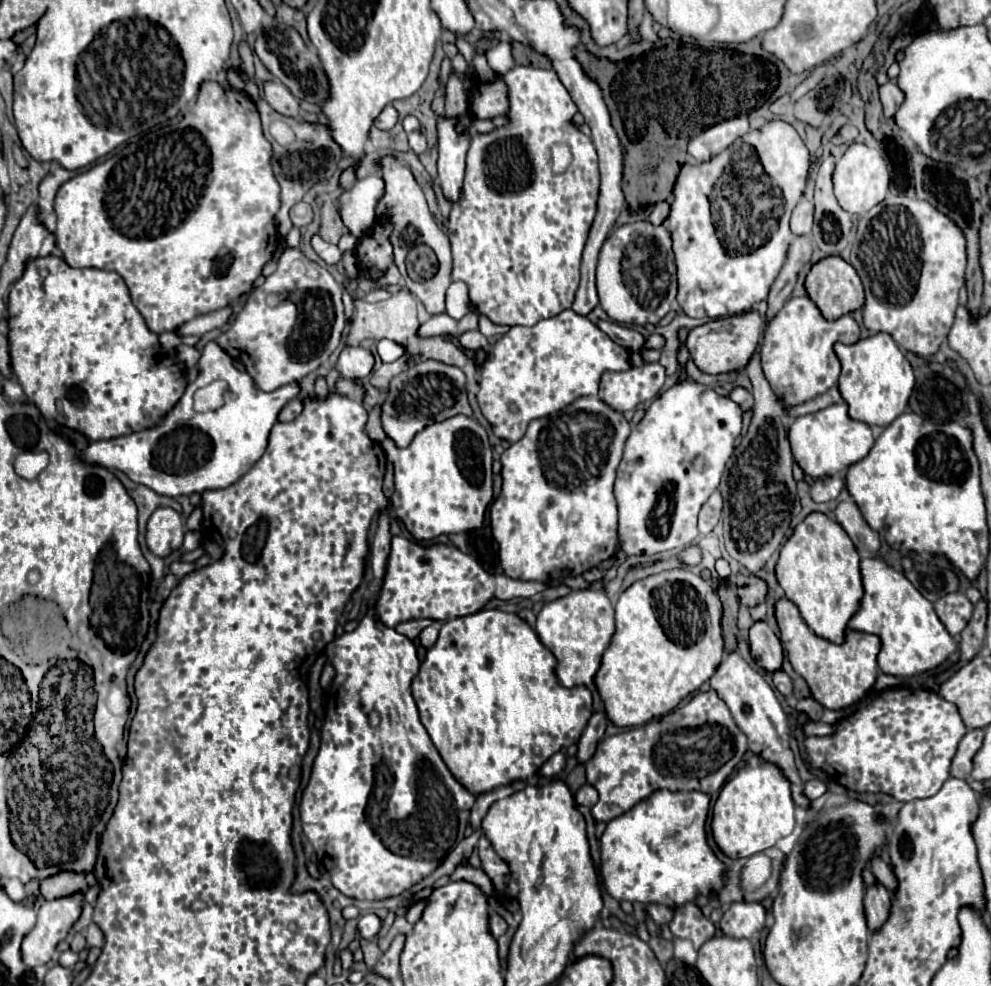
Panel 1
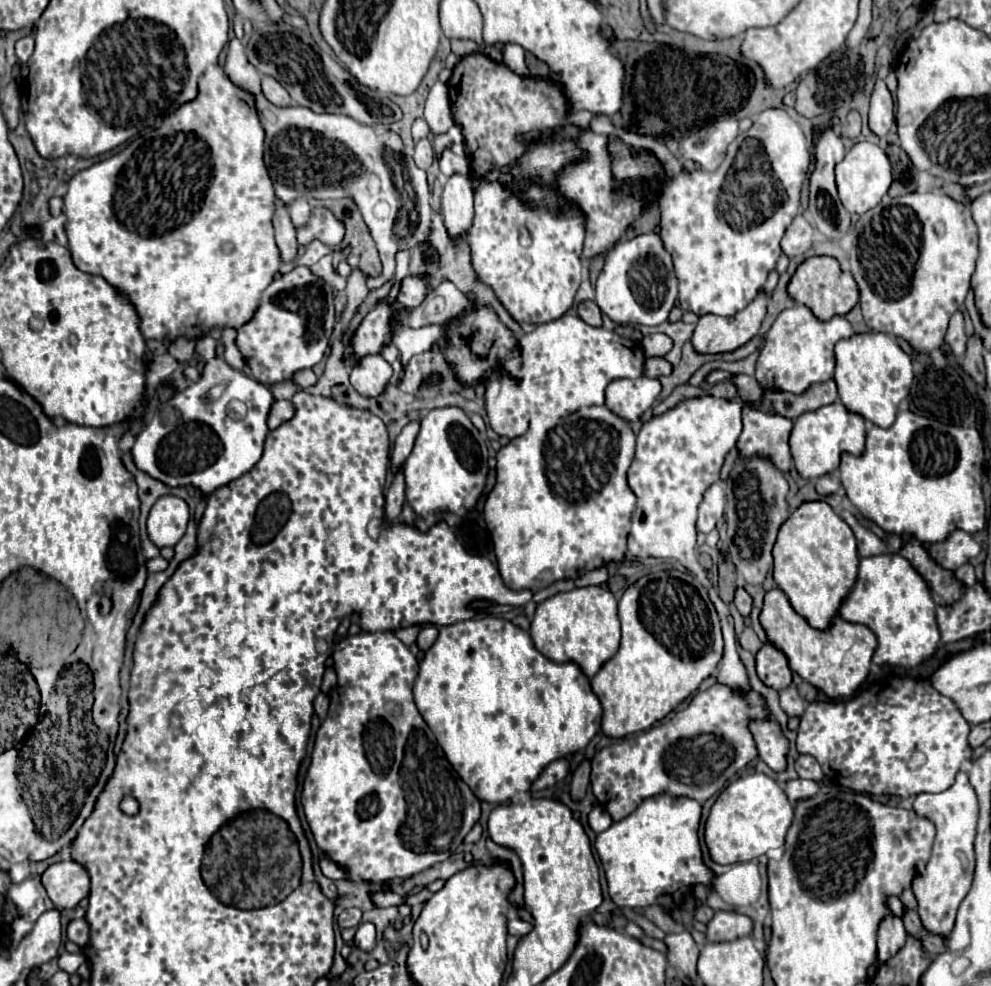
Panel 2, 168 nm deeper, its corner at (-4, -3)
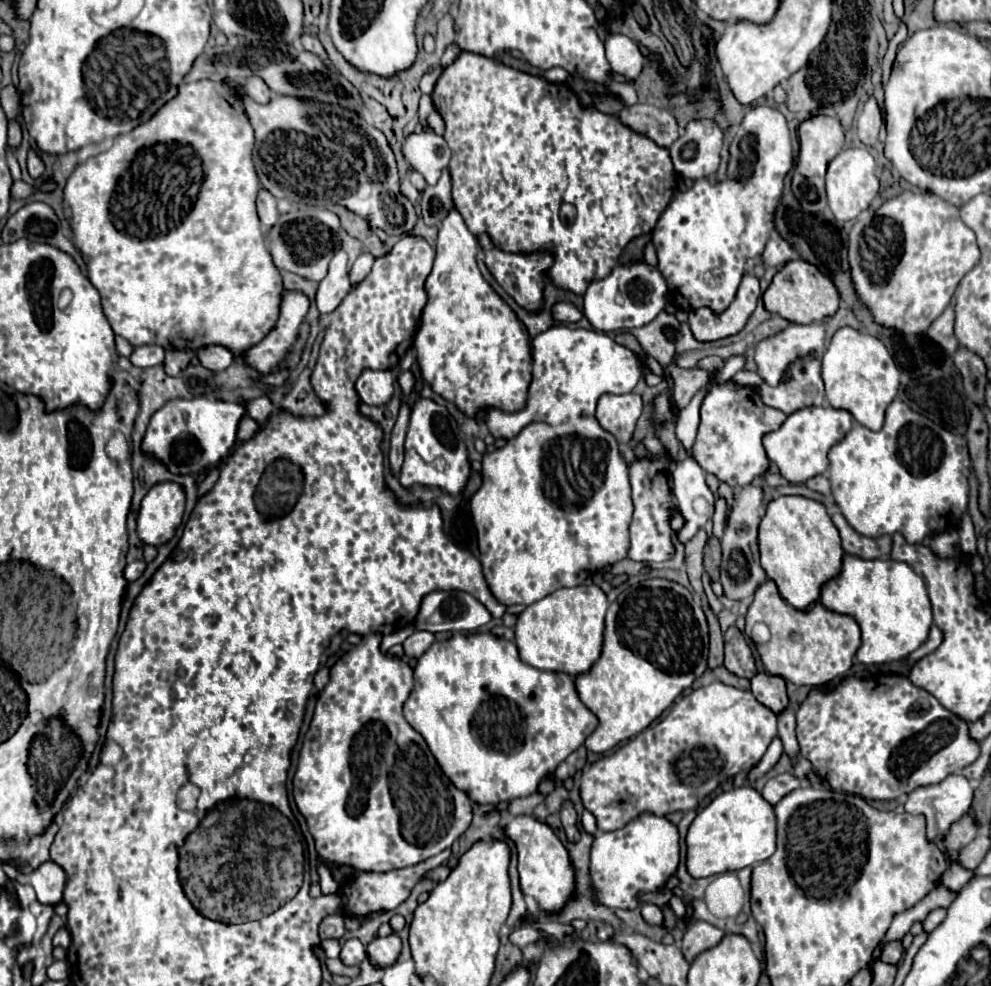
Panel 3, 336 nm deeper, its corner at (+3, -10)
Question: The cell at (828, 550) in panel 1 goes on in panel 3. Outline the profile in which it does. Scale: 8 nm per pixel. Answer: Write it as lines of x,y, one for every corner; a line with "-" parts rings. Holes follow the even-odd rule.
780,496
772,500
760,522
758,542
762,568
778,586
780,596
796,610
808,610
816,604
824,584
840,574
844,558
842,540
820,502
802,496

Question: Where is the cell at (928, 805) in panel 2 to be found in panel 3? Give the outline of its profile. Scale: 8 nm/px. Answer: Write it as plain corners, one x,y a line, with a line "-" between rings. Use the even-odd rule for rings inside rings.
950,774
946,780
942,780
940,784
932,784
932,786
922,786
916,788
908,794
908,800
904,804
908,814
922,814
928,822
928,840
930,842
938,842
940,838
944,838
950,832
950,826
954,822
958,822
964,814
970,812
972,808
972,786
970,782
960,776
960,774

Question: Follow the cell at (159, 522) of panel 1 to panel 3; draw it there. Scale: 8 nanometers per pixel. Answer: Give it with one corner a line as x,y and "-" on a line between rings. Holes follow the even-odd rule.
162,482
150,488
138,512
138,538
148,546
172,540
184,516
184,490
180,484

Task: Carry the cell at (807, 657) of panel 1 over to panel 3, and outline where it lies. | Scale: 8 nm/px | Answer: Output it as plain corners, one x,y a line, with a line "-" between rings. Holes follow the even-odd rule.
772,580
764,582
754,596
754,602
746,614
746,628
754,626
756,622
768,624
772,638
770,642
758,646
762,664
768,674
782,676
784,680
794,682
796,686
812,686
822,688
828,686
832,680
846,676
846,672
854,664
854,656
862,644
860,626
854,618
834,614
826,610
820,602
812,608
800,612
794,610
780,594

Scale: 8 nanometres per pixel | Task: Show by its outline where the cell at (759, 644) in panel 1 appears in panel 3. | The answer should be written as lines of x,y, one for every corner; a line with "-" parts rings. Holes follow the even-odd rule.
758,672
752,678
752,694
758,702
768,706
772,712
782,712
788,706
786,682
780,676
772,676
768,672

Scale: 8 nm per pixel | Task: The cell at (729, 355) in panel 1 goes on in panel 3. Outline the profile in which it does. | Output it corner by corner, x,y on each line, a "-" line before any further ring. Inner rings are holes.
744,274
738,294
724,314
712,314
708,308
690,312
690,330
698,342
716,342
744,330
760,298
758,278

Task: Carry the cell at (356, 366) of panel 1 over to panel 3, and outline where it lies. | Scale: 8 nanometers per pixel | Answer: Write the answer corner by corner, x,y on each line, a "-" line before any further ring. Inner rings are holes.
366,368
356,380
356,392
368,406
382,406
392,398
394,374
390,370

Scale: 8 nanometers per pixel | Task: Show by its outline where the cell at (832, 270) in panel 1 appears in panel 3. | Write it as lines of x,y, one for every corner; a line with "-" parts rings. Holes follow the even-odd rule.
790,260
778,270
772,284
764,292
764,306
768,312
780,314
794,324
812,324
836,314
840,306
840,292
834,282
824,276
814,264
806,260

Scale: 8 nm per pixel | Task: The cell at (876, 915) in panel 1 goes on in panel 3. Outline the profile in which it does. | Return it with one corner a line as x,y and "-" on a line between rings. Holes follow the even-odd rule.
898,940
896,942
888,942
880,952
880,960
886,962
886,964
898,964
900,958
902,958
902,952
904,952
902,942
898,942

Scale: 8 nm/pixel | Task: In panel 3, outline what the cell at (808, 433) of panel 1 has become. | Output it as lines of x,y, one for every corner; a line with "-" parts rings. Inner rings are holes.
804,408
790,414
784,424
764,436
764,448
768,458
780,468
780,474
792,484
804,484
808,478
814,478
826,470
826,454
836,446
852,428
852,416
846,410
828,408

